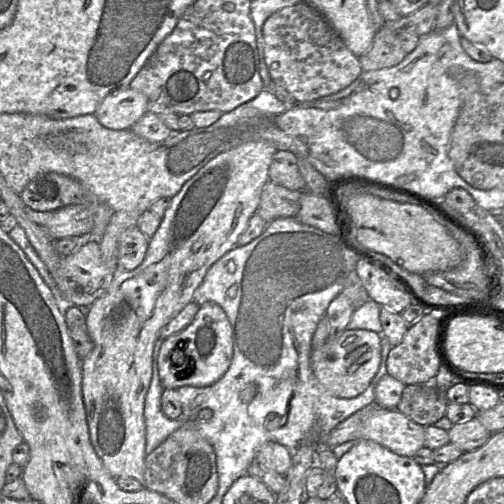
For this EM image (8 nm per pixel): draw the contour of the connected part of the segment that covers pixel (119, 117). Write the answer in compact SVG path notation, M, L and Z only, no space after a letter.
M128 87L104 98L94 115L104 127L127 130L148 112L148 102L146 95Z

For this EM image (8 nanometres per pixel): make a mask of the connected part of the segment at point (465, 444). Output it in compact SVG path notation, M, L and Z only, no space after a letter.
M477 417L456 423L448 431L449 441L463 452L469 452L483 446L491 434Z

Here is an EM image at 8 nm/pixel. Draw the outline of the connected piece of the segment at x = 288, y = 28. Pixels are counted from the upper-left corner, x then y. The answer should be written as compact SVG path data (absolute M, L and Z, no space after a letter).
M306 3L283 8L264 23L265 63L271 79L285 88L298 103L335 94L362 73L360 60L345 45L325 17Z

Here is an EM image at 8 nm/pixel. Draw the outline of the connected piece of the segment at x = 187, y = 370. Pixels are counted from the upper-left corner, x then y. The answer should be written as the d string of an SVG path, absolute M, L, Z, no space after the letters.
M196 299L200 301L200 307L198 312L196 313L193 321L182 331L172 334L166 337L161 344L159 354L158 354L158 370L159 370L159 379L161 384L163 385L164 389L177 389L183 386L197 386L197 387L204 387L209 386L216 381L218 381L227 371L229 368L232 358L233 358L233 331L231 327L231 323L221 306L218 304L211 302L211 301L201 301L201 299Z

